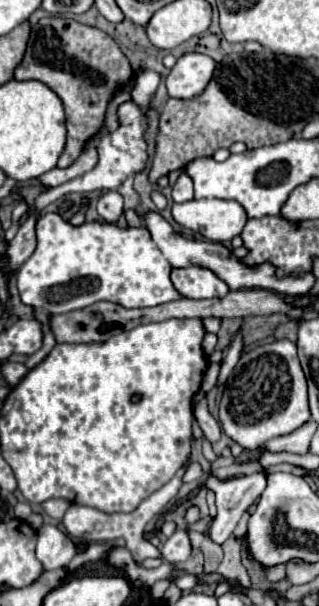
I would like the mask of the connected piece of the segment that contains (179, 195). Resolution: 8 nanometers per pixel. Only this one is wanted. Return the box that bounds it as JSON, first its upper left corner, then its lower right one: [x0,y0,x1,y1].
[173,174,193,202]

